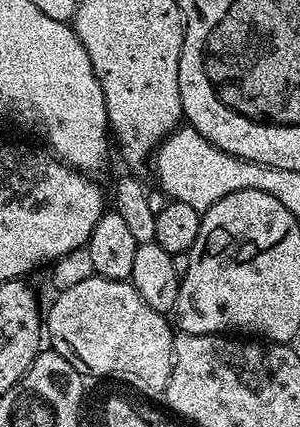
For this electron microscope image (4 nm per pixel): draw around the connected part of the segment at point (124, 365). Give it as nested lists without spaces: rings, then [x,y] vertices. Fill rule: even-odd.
[[[96,276],[81,280],[81,284],[58,291],[54,296],[56,298],[52,300],[51,307],[45,310],[45,334],[50,349],[69,360],[69,364],[73,364],[73,368],[84,376],[92,374],[95,378],[120,378],[143,394],[162,395],[166,391],[173,357],[173,326],[164,315],[141,300],[130,281],[118,282]]]

